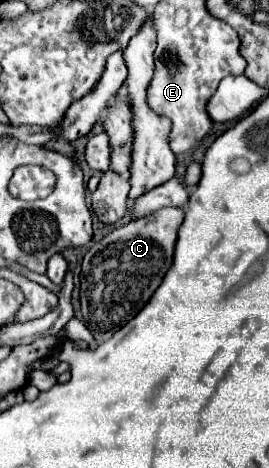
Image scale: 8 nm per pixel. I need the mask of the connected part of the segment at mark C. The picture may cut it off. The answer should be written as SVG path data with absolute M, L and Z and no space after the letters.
M164 207L114 229L86 251L80 273L80 303L84 323L92 331L94 339L110 339L146 305L152 293L160 287L166 271L172 265L182 219L182 209Z

